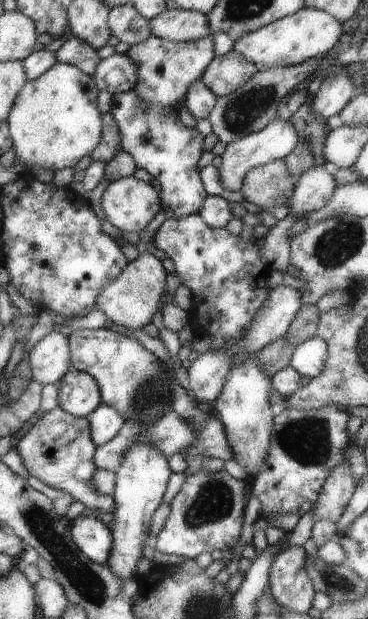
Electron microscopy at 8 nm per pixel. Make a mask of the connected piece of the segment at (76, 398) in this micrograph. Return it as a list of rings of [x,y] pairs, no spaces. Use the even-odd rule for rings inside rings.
[[[72,369],[57,386],[58,407],[73,417],[86,418],[103,403],[99,383],[91,374]]]

